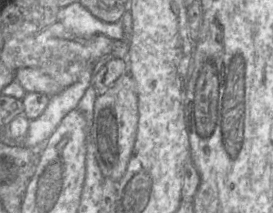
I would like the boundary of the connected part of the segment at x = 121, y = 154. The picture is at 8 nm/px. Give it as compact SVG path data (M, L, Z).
M127 71L104 94L97 96L94 105L89 140L105 178L119 182L124 176L136 141L138 120L137 87L134 78Z

